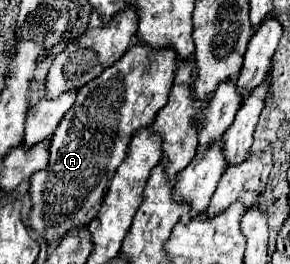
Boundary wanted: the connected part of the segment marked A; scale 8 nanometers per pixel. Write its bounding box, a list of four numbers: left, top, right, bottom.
[29,43,175,247]

